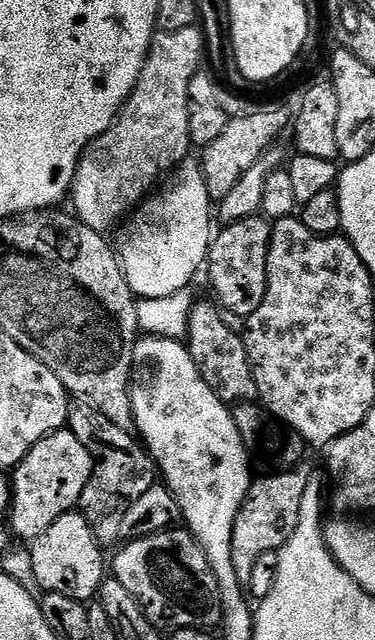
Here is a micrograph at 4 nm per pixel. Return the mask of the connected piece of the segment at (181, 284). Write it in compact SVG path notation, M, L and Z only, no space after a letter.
M179 167L157 191L147 196L138 205L133 215L125 221L121 231L117 233L119 236L118 244L116 243L116 255L118 257L118 265L122 268L122 278L125 287L127 289L131 288L138 295L137 299L139 301L168 298L172 294L189 289L191 287L189 285L190 279L197 274L198 267L201 264L203 267L207 263L212 243L212 231L210 232L210 220L212 224L212 197L206 189L201 167L186 167Z

